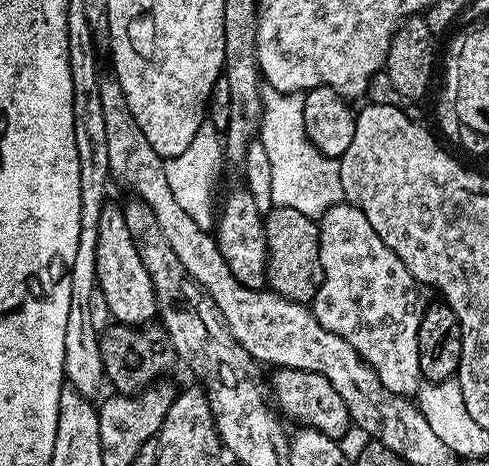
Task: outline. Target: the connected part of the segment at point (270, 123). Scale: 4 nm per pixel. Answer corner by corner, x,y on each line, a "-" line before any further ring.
262,84
262,119
257,140
268,154
269,171
272,172
272,204
276,208
291,207
315,219
332,206
344,202
338,158
317,151
307,137
304,92
281,92
269,84

